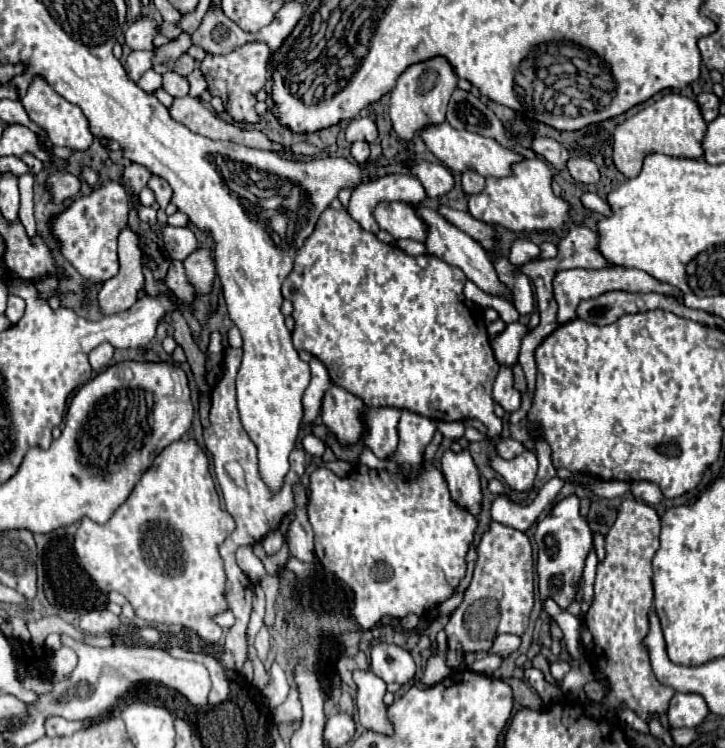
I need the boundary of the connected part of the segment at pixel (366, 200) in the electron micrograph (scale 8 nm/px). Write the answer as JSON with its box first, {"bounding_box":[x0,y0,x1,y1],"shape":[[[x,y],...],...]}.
{"bounding_box":[347,174,427,228],"shape":[[[387,174],[373,182],[359,184],[353,190],[347,212],[363,228],[377,228],[377,222],[373,220],[373,208],[381,200],[399,200],[407,204],[419,204],[425,198],[427,198],[427,192],[423,184],[419,182],[419,178],[411,174]]]}

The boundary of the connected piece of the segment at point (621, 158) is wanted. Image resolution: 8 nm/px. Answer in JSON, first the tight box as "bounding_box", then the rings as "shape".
{"bounding_box":[613,92,705,178],"shape":[[[669,92],[661,100],[645,106],[625,122],[621,122],[613,132],[613,162],[619,172],[633,178],[641,172],[641,164],[647,154],[665,154],[675,158],[701,158],[701,140],[705,134],[705,120],[701,116],[699,104],[683,94]]]}

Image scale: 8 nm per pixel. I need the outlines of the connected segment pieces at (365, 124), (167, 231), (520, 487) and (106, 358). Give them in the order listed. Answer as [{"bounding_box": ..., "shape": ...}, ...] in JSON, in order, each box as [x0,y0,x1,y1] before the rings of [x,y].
[{"bounding_box":[345,116,377,142],"shape":[[[357,116],[349,122],[349,126],[345,128],[345,140],[347,142],[357,142],[357,140],[365,140],[365,142],[373,142],[377,138],[377,126],[371,118],[363,118]]]},{"bounding_box":[161,224,197,260],"shape":[[[165,224],[161,228],[161,234],[173,260],[185,260],[185,256],[189,256],[189,252],[197,248],[195,234],[189,228],[175,228],[175,226]]]},{"bounding_box":[489,452,537,492],"shape":[[[523,452],[513,460],[499,456],[489,458],[489,466],[497,472],[513,492],[529,492],[537,472],[537,456],[533,452]]]},{"bounding_box":[89,342,115,372],"shape":[[[105,342],[105,344],[99,344],[97,348],[93,348],[93,352],[89,354],[91,368],[93,368],[95,372],[107,368],[109,362],[111,362],[111,358],[113,358],[113,352],[115,352],[115,348],[113,348],[111,344],[107,344],[107,342]]]}]

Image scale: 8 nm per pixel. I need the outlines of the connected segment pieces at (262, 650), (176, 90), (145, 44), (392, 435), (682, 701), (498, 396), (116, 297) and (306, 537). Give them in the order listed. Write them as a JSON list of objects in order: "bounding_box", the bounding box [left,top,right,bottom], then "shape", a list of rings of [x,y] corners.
[{"bounding_box":[255,624,269,660],"shape":[[[265,624],[261,626],[261,630],[255,636],[255,648],[257,648],[259,658],[265,660],[267,658],[267,652],[269,652],[269,630],[267,630]]]},{"bounding_box":[163,72,189,98],"shape":[[[165,72],[165,74],[163,74],[163,90],[169,92],[173,98],[185,96],[185,94],[189,92],[187,78],[179,76],[177,72]]]},{"bounding_box":[125,16,161,50],"shape":[[[149,16],[135,20],[125,32],[125,42],[131,50],[153,50],[153,38],[161,32],[159,22]]]},{"bounding_box":[365,408,401,458],"shape":[[[367,408],[365,412],[365,444],[377,458],[389,458],[397,450],[399,434],[397,422],[401,418],[399,408]]]},{"bounding_box":[667,692,709,728],"shape":[[[677,692],[671,698],[667,710],[669,724],[673,728],[697,728],[707,714],[709,708],[699,694],[681,694],[681,692]]]},{"bounding_box":[493,366,521,412],"shape":[[[509,366],[499,368],[499,374],[493,386],[493,400],[505,412],[515,412],[521,406],[521,394],[513,388],[513,372]]]},{"bounding_box":[97,226,145,312],"shape":[[[125,226],[119,234],[119,274],[101,286],[97,306],[115,306],[115,312],[123,312],[137,302],[137,294],[145,288],[141,258],[143,250],[139,246],[139,236]]]},{"bounding_box":[287,484,315,562],"shape":[[[297,484],[297,508],[295,508],[295,520],[291,522],[289,530],[287,530],[287,542],[289,542],[289,550],[291,556],[303,560],[303,562],[313,562],[315,560],[315,552],[313,552],[313,528],[307,520],[307,510],[305,510],[305,490],[301,484]]]}]

